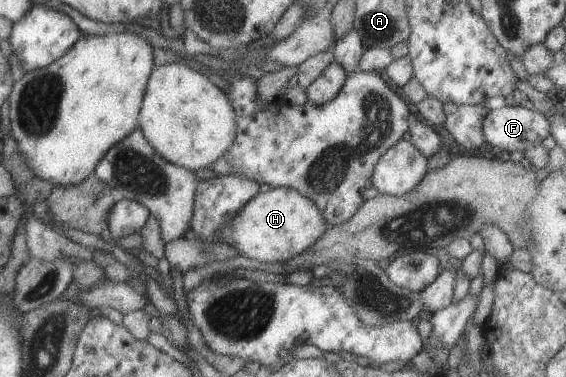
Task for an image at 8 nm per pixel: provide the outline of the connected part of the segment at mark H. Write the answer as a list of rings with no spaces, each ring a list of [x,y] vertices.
[[[271,188],[266,193],[258,193],[220,231],[215,241],[234,246],[245,257],[260,262],[288,262],[302,251],[308,250],[327,230],[328,223],[321,211],[298,191],[291,188]]]

